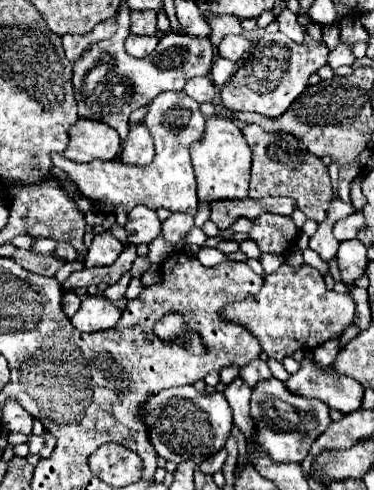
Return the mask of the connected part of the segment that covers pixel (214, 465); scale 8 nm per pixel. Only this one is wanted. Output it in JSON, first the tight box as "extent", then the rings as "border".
{"extent":[200,448,226,474],"border":[[[222,448],[222,450],[218,450],[218,454],[212,454],[210,458],[206,458],[206,462],[202,462],[200,464],[200,470],[204,472],[204,474],[216,474],[218,470],[222,470],[222,466],[224,466],[224,462],[226,462],[226,448]]]}

